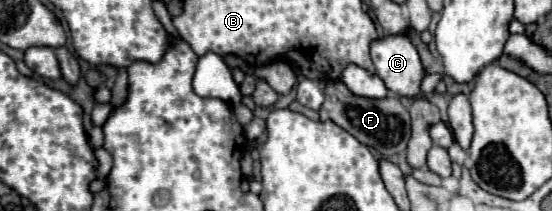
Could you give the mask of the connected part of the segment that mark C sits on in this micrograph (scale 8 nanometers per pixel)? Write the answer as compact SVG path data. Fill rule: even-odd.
M388 34L384 38L370 42L370 54L376 74L384 80L388 90L392 90L398 96L410 96L410 98L420 92L420 80L424 76L424 68L414 44L406 34Z

